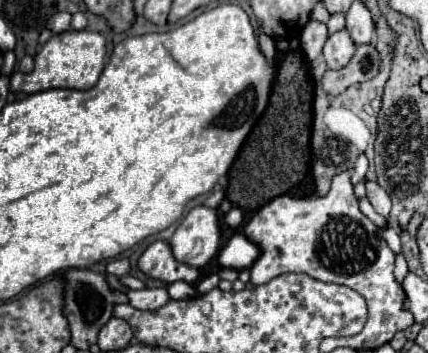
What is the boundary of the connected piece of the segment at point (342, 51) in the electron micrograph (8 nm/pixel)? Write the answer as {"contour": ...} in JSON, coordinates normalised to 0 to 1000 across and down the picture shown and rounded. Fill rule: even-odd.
{"contour":[[[801,79],[801,85],[792,85],[764,108],[750,156],[773,198],[792,198],[792,193],[811,187],[811,176],[825,164],[829,136],[834,130],[820,113],[811,79]]]}

